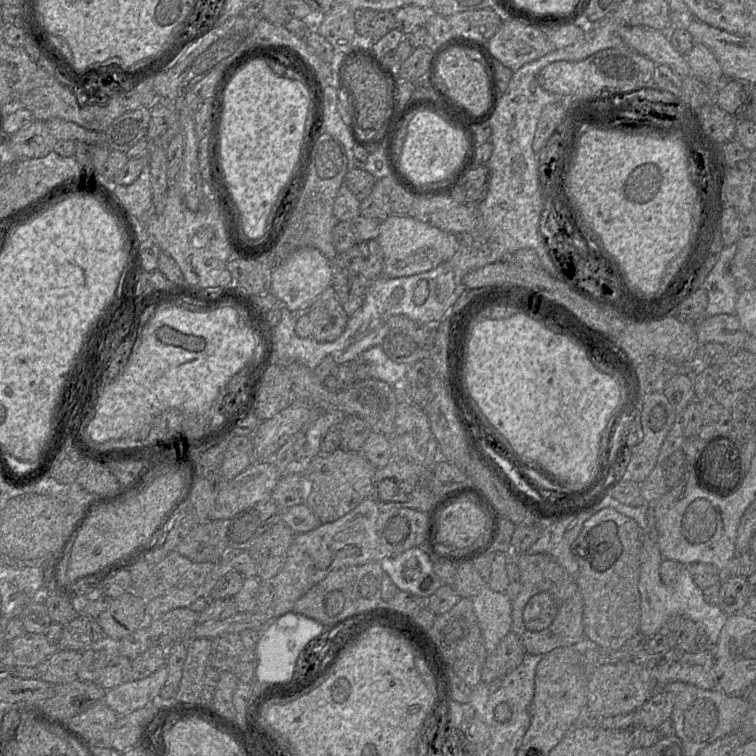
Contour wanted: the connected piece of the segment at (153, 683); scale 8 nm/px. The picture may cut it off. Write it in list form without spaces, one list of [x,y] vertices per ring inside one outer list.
[[[166,663],[153,674],[143,679],[130,679],[107,690],[103,701],[117,713],[127,715],[146,705],[159,701],[160,691],[167,679]]]

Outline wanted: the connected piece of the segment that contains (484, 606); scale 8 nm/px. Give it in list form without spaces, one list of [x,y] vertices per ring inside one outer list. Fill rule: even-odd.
[[[486,585],[472,598],[472,606],[488,655],[511,631],[512,601]]]

